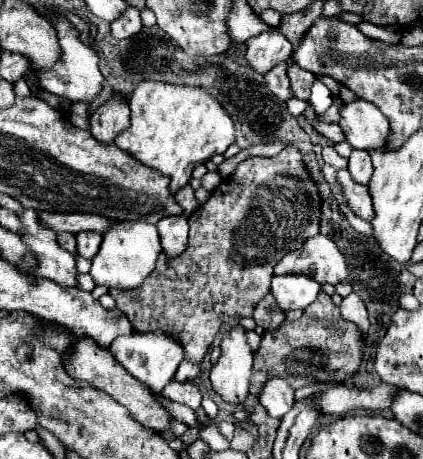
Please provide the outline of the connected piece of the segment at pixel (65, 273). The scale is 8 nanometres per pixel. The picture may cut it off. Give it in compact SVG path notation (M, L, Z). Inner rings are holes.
M24 211L18 215L22 223L22 231L18 237L32 249L36 257L34 273L38 277L48 277L60 285L76 287L76 263L74 255L58 245L58 233L40 225L40 217L36 211Z

